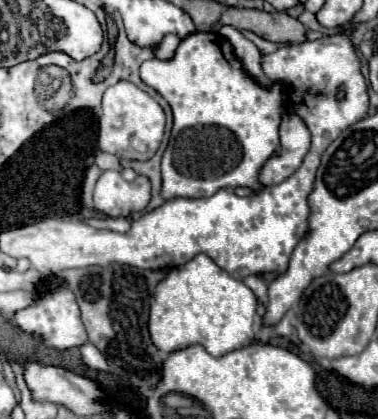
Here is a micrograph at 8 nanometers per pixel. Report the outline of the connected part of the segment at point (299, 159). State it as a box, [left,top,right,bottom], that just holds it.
[261,113,311,185]

